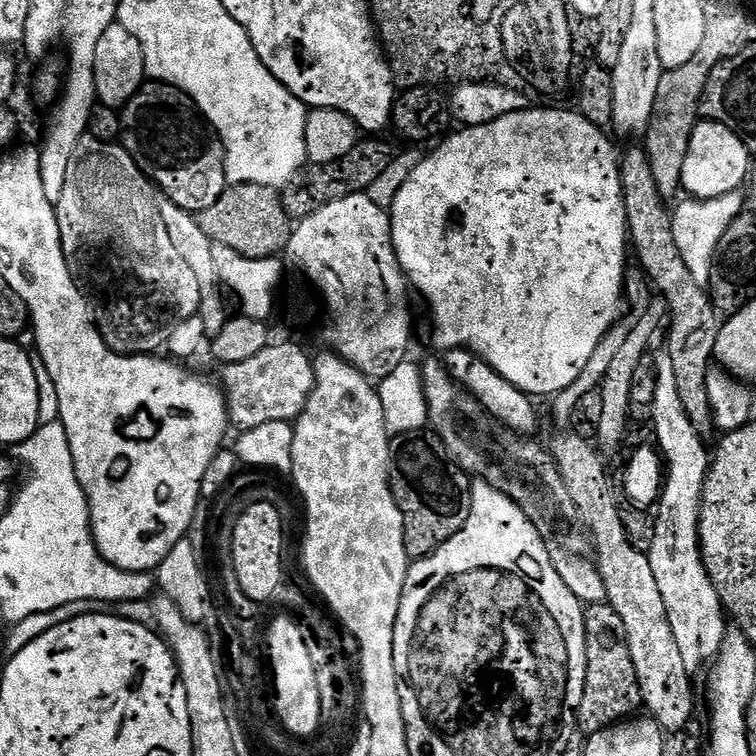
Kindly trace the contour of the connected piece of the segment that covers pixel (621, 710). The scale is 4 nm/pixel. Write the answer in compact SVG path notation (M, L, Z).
M593 604L584 609L586 630L586 686L582 694L580 711L576 714L579 731L584 734L601 732L612 724L621 723L641 711L638 674L634 670L634 658L630 658L630 646L626 642L626 626L611 604Z

